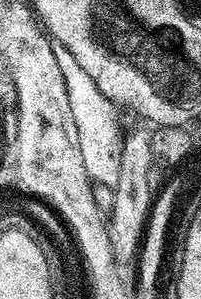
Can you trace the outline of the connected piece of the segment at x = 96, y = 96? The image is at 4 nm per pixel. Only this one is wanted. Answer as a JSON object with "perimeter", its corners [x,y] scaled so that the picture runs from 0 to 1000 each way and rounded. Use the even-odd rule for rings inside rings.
{"perimeter":[[[269,147],[259,187],[299,221],[299,254],[318,254],[318,294],[333,298],[338,341],[358,348],[363,398],[378,401],[383,452],[398,455],[398,508],[418,532],[418,565],[453,612],[493,609],[557,629],[597,602],[607,559],[607,438],[597,441],[567,388],[572,351],[478,294],[478,268],[378,214],[378,187],[338,161]]]}

